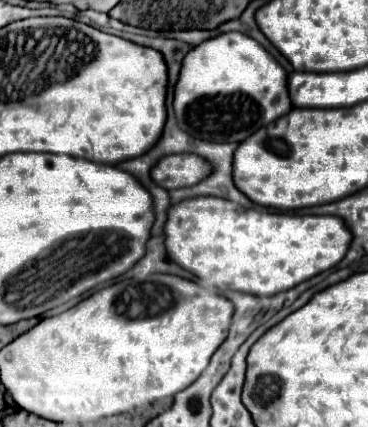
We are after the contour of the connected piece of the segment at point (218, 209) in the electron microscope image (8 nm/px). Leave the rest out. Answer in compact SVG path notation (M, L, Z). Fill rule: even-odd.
M191 198L169 208L165 224L165 246L173 262L193 272L199 280L215 290L241 290L255 296L271 296L285 292L315 274L321 274L339 262L351 244L351 230L347 230L339 216L295 216L281 212L267 212L243 208L225 198Z

